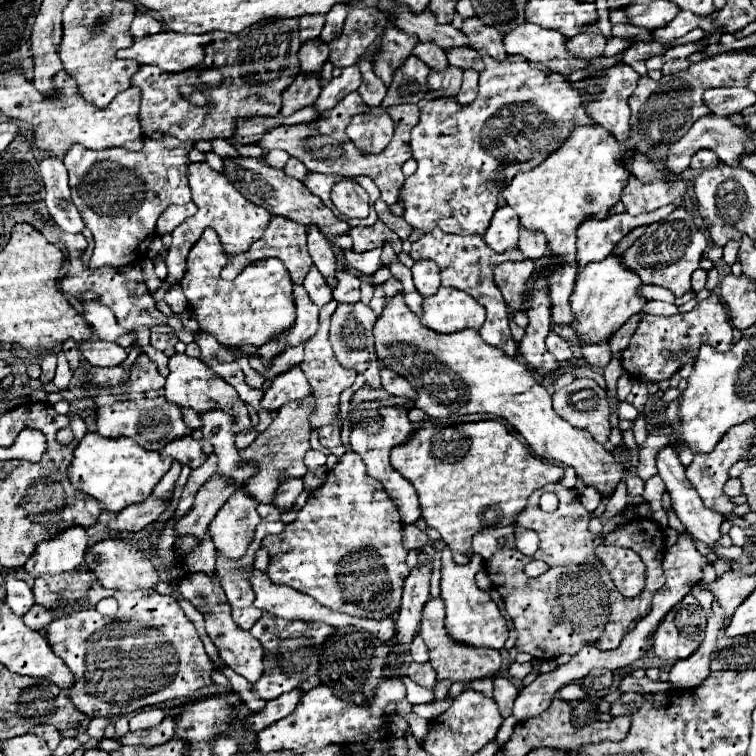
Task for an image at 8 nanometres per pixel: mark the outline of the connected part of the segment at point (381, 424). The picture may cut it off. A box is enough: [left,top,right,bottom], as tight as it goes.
[350,400,420,524]

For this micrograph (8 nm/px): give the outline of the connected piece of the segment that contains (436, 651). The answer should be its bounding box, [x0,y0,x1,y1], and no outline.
[418,598,500,682]

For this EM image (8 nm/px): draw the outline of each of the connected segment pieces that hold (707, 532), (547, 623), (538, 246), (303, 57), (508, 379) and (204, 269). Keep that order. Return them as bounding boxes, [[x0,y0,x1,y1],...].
[[656,444,742,560],[472,488,666,660],[518,226,550,260],[298,38,328,72],[372,292,624,496],[180,228,294,348]]

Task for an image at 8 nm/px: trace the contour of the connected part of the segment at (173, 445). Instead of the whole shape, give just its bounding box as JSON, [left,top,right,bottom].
[160,436,206,468]

